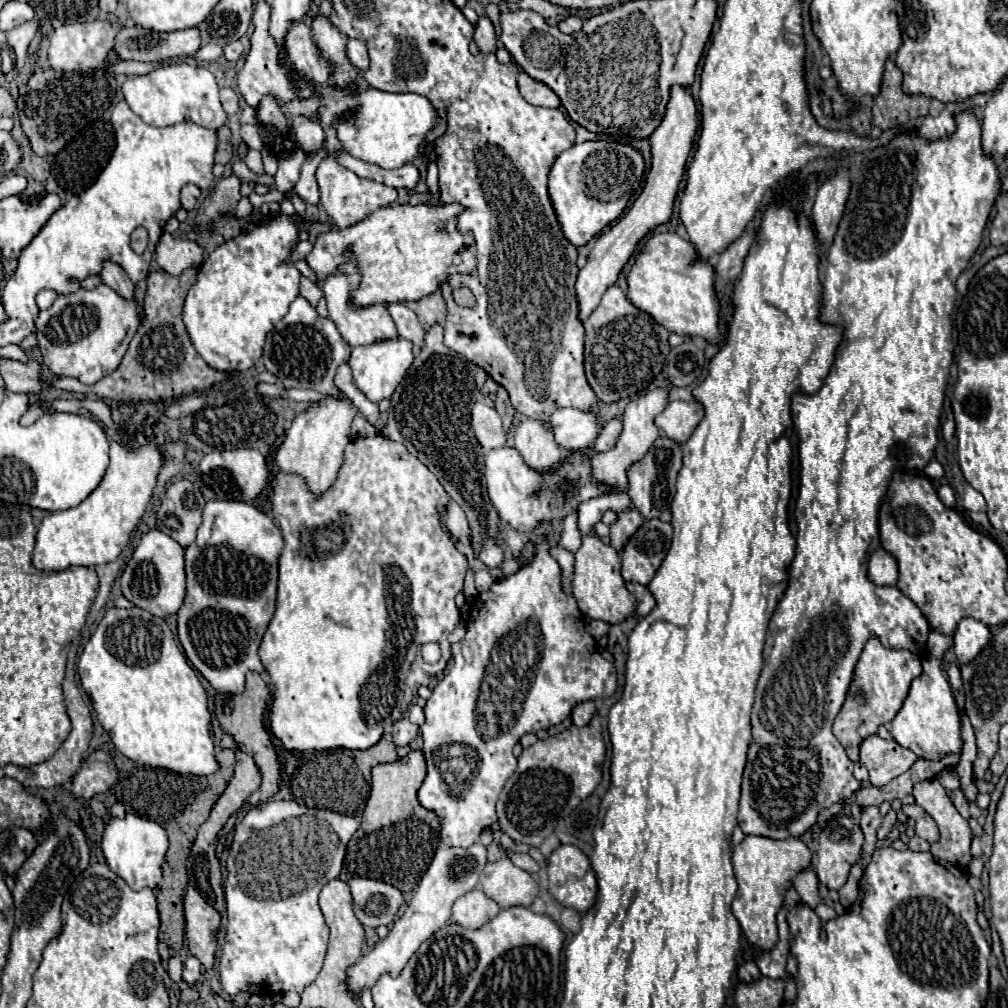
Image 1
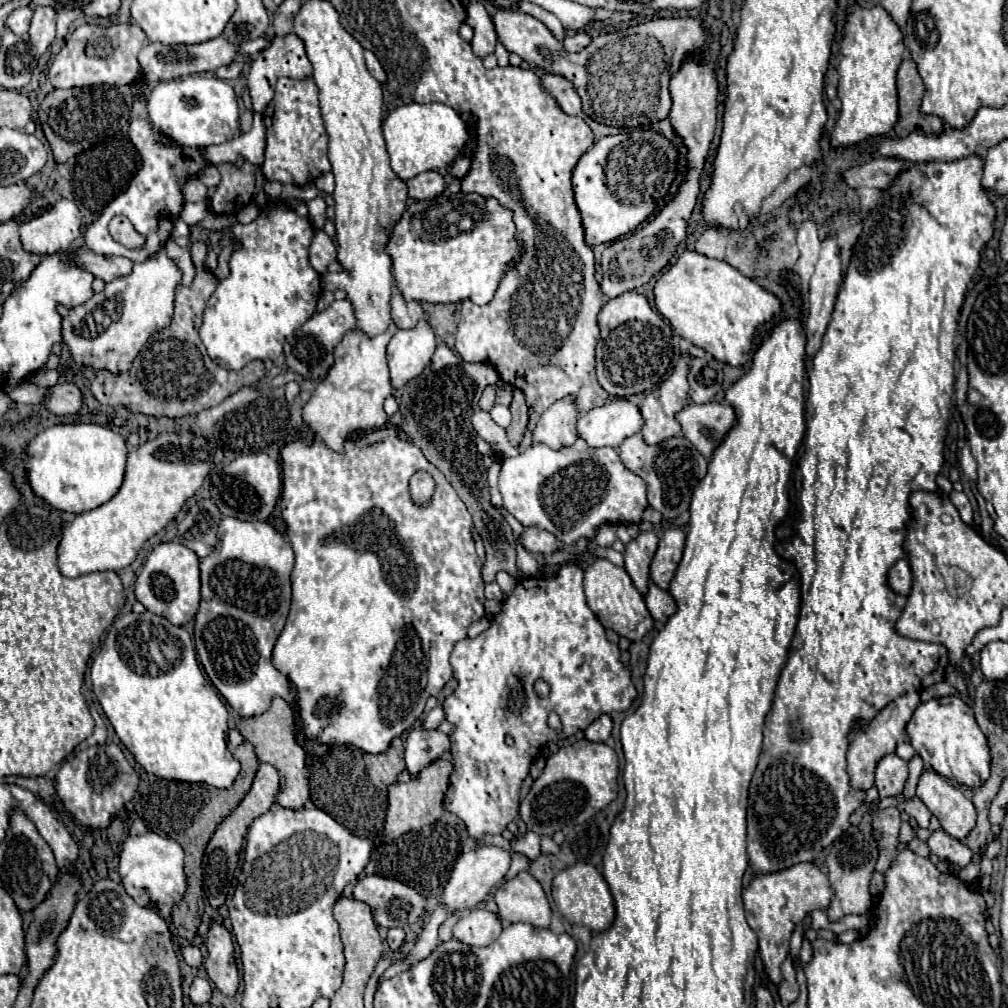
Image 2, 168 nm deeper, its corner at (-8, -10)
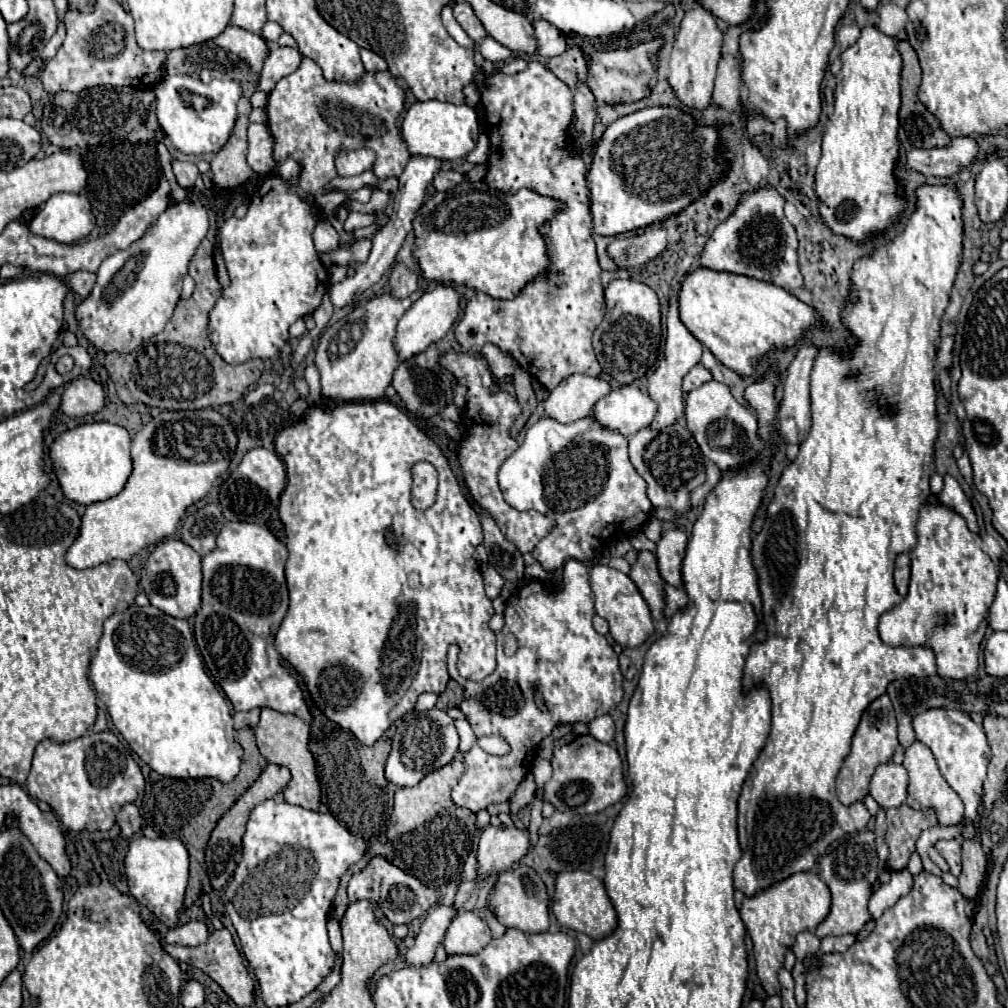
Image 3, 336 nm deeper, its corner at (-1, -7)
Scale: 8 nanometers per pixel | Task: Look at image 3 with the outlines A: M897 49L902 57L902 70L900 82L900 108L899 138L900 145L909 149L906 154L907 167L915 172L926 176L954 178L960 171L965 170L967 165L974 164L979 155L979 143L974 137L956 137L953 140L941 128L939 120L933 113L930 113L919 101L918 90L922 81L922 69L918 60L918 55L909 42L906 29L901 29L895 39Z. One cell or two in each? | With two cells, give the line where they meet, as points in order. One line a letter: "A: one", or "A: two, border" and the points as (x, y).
A: two, border (951, 140), (947, 146), (933, 148), (912, 147), (909, 150)

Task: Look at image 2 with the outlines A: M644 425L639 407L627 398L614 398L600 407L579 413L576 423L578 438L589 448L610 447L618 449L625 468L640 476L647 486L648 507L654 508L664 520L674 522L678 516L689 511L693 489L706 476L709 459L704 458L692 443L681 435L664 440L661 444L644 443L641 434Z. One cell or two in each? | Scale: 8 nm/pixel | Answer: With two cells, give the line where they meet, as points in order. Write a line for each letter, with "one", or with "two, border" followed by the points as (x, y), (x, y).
A: two, border (640, 433), (636, 432), (629, 435), (617, 448)

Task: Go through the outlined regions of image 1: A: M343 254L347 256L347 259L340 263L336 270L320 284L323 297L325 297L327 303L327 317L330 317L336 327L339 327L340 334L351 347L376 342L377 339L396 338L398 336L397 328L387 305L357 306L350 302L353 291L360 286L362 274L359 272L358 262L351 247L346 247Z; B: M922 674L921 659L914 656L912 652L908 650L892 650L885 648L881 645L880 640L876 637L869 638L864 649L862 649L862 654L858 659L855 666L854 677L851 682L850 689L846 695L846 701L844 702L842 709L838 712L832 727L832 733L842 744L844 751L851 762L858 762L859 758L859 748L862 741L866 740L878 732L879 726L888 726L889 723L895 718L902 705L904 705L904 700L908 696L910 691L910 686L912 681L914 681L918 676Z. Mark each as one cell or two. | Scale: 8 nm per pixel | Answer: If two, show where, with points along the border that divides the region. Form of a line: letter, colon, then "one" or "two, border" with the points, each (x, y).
A: one
B: one

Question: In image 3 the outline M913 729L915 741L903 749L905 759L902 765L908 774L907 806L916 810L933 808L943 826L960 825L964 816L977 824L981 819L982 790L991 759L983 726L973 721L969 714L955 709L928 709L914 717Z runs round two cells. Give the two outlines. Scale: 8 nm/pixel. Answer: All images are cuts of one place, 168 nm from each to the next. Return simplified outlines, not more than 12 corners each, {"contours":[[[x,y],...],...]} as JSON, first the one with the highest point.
{"contours":[[[955,709],[913,719],[972,823],[981,819],[990,748]],[[931,749],[903,750],[907,806],[933,808],[941,825],[960,825],[963,803]]]}

